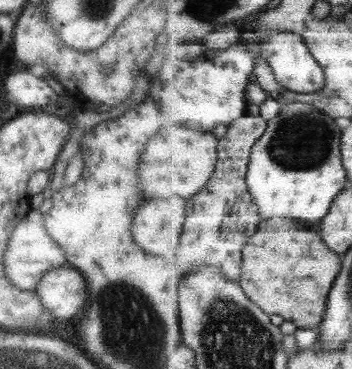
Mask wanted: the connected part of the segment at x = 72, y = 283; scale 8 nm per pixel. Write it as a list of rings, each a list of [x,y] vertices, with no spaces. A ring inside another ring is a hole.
[[[68,263],[48,271],[35,292],[53,319],[75,321],[87,309],[89,291],[82,272]]]

